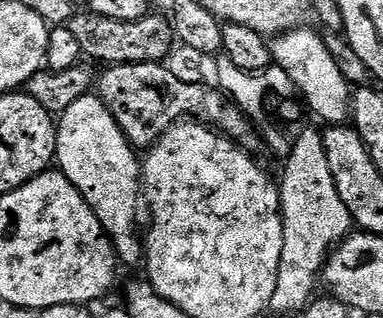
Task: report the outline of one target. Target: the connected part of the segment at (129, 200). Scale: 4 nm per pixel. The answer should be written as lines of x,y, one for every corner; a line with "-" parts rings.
94,93
81,96
74,104
69,104
65,113
58,115
55,131
55,162
63,175
85,196
89,208
101,220
105,232
115,245
118,261
127,266
140,265
145,254
145,242
141,230
135,227
135,217
141,214
141,158
134,146
121,132
117,120
113,120
111,110

